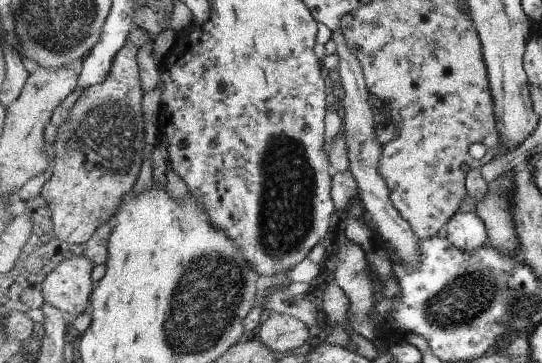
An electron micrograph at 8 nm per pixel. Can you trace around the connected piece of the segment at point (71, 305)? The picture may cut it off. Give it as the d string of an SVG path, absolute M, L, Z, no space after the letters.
M87 255L65 260L44 283L47 302L62 309L70 319L90 311L97 288L93 281L95 266Z

